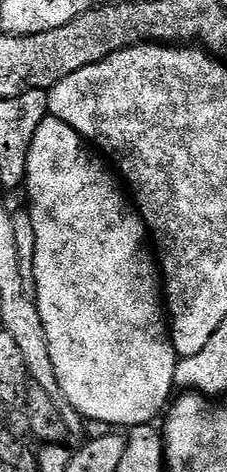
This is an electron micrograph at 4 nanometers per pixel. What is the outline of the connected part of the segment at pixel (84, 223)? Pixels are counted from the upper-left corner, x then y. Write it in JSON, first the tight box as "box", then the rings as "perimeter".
{"box":[24,114,180,430],"perimeter":[[[47,114],[40,122],[40,126],[36,126],[36,134],[30,143],[26,159],[26,179],[24,181],[26,196],[30,199],[30,228],[34,231],[32,295],[34,303],[38,305],[40,322],[44,324],[44,338],[48,342],[48,354],[52,358],[52,370],[56,372],[56,382],[61,399],[68,401],[87,421],[95,420],[98,424],[110,424],[106,426],[117,426],[119,429],[129,430],[137,428],[139,424],[154,424],[157,421],[157,416],[159,415],[159,419],[167,411],[172,400],[170,391],[175,391],[176,388],[174,374],[180,357],[175,354],[170,341],[160,269],[152,259],[152,252],[148,247],[146,223],[132,207],[131,201],[128,199],[123,185],[116,179],[115,173],[111,171],[108,164],[108,169],[106,169],[105,163],[107,164],[107,161],[95,155],[84,143],[82,137],[78,135],[78,132],[72,130],[72,126],[68,126],[66,122],[60,122],[60,118]]]}

